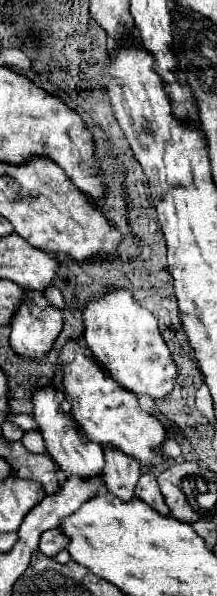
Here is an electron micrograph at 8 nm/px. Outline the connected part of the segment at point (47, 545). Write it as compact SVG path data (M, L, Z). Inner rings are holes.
M58 528L42 532L40 550L42 550L46 556L56 556L62 548L66 548L66 536L62 536L62 532L58 532Z

